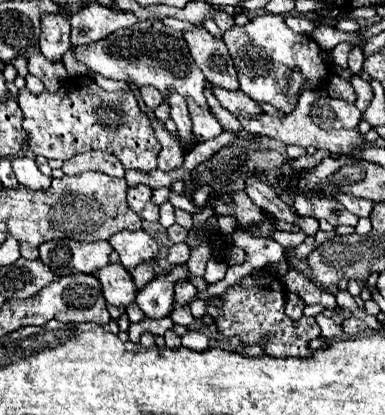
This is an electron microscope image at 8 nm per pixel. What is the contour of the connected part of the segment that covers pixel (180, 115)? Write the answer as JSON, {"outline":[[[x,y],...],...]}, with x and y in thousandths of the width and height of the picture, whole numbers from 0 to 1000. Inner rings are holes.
{"outline":[[[442,227],[436,231],[436,246],[442,246],[442,284],[457,294],[462,304],[462,328],[473,337],[483,337],[488,352],[504,352],[504,318],[499,318],[499,289],[494,289],[494,275],[488,275],[488,255],[483,255],[483,241],[473,231],[457,231]]]}

